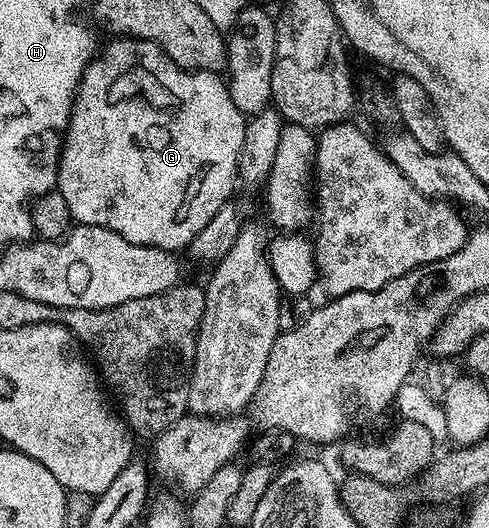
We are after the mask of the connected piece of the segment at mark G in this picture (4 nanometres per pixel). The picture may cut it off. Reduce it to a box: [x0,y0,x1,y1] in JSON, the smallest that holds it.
[56,38,246,250]

